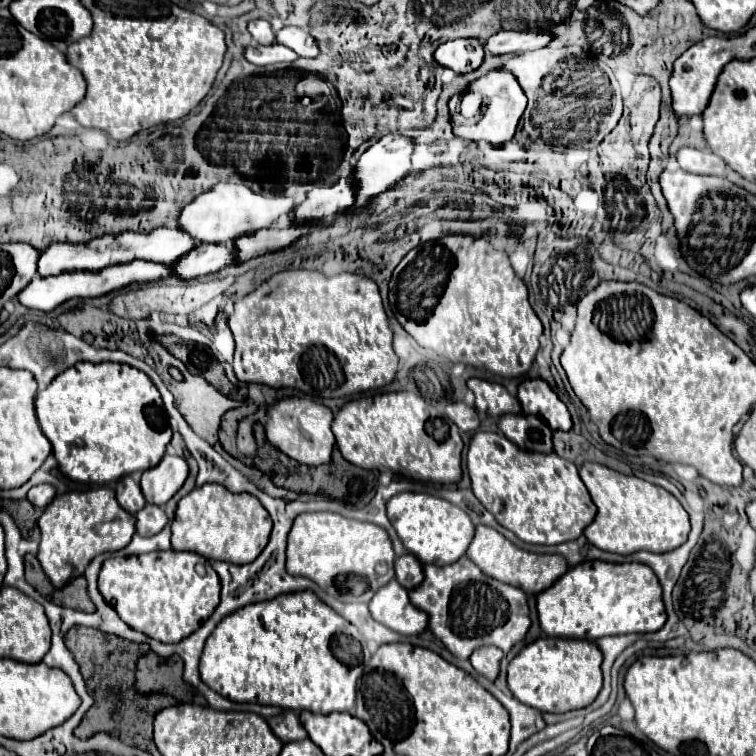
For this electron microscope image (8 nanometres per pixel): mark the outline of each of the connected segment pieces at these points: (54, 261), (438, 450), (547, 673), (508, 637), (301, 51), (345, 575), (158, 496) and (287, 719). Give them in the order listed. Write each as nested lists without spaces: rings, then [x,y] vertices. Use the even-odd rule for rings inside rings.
[[[157,228],[149,234],[137,234],[137,232],[121,232],[119,236],[101,236],[95,238],[91,242],[81,242],[81,244],[51,244],[45,252],[41,252],[39,260],[37,260],[37,274],[47,278],[47,276],[55,276],[61,272],[69,272],[69,270],[101,270],[105,266],[113,266],[113,264],[127,264],[133,260],[151,260],[151,262],[165,262],[165,264],[173,264],[175,260],[179,260],[183,254],[189,254],[197,244],[195,238],[189,238],[191,234],[187,234],[185,230],[179,228]]]
[[[387,392],[349,400],[333,420],[343,458],[369,470],[387,470],[421,482],[453,484],[463,476],[463,438],[459,428],[413,392]]]
[[[539,638],[527,644],[511,662],[507,684],[513,696],[541,712],[569,712],[591,704],[601,690],[601,650],[589,640]]]
[[[467,556],[459,558],[453,564],[447,566],[435,566],[427,564],[423,566],[425,580],[415,590],[409,590],[409,600],[419,610],[423,610],[429,616],[429,628],[431,632],[447,646],[447,650],[457,656],[459,660],[467,660],[475,648],[481,646],[497,646],[503,652],[509,652],[517,642],[521,642],[529,630],[529,606],[527,606],[527,594],[521,588],[503,584],[499,580],[493,580],[485,576]]]
[[[285,26],[283,30],[279,30],[277,32],[277,42],[291,48],[293,52],[297,52],[303,58],[319,56],[319,46],[317,46],[315,38],[299,26]]]
[[[335,512],[299,514],[287,538],[287,572],[305,576],[319,584],[329,596],[341,602],[369,602],[373,594],[393,576],[395,552],[389,534],[369,522],[349,520]],[[385,564],[387,572],[377,574],[377,566]]]
[[[163,456],[163,460],[157,466],[145,470],[141,476],[141,490],[145,494],[147,504],[165,506],[183,486],[187,474],[189,474],[189,466],[183,458]]]
[[[285,710],[285,712],[269,718],[267,722],[269,722],[273,734],[275,734],[283,744],[307,738],[307,732],[303,730],[303,726],[301,726],[301,722],[299,722],[299,716],[297,716],[295,712],[291,712],[291,710]]]

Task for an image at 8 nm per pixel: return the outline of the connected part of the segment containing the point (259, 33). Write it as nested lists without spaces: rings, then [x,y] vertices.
[[[253,20],[249,22],[249,32],[259,44],[273,44],[275,42],[275,32],[271,30],[271,24],[267,20]]]

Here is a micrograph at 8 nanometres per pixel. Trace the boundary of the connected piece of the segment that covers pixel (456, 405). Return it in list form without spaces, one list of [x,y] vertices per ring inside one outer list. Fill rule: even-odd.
[[[451,402],[447,408],[445,408],[445,414],[463,430],[463,432],[469,432],[469,430],[477,430],[479,428],[479,416],[477,416],[477,410],[463,404],[463,402]]]

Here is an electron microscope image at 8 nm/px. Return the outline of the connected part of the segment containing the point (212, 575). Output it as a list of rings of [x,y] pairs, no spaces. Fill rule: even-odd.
[[[165,550],[165,552],[149,552],[127,558],[117,556],[105,560],[99,574],[99,592],[117,610],[121,620],[131,628],[135,628],[137,632],[143,632],[159,642],[181,642],[183,638],[199,630],[199,626],[203,626],[203,622],[217,608],[221,580],[217,578],[217,572],[211,568],[211,562],[201,554]]]

